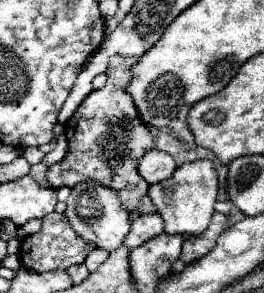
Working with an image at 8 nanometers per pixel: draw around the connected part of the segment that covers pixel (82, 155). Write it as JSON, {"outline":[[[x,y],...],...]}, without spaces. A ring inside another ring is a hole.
{"outline":[[[113,57],[107,67],[107,83],[103,89],[93,91],[85,97],[73,117],[65,123],[67,135],[67,155],[57,165],[51,165],[45,173],[53,189],[75,187],[81,181],[97,181],[99,185],[109,187],[121,201],[121,205],[131,213],[137,211],[141,199],[149,191],[149,183],[139,175],[139,159],[155,149],[155,137],[151,127],[145,125],[135,109],[133,97],[127,93],[131,81],[131,67],[137,63],[135,57]]]}

